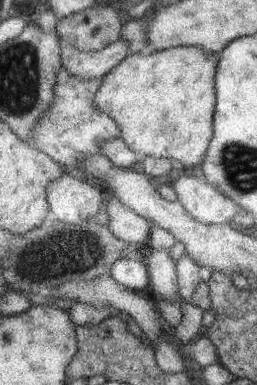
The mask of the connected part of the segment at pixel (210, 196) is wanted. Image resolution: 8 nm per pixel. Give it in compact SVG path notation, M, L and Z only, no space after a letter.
M188 170L172 183L176 200L181 208L202 224L232 224L233 217L241 208L231 198L217 192L196 170Z

